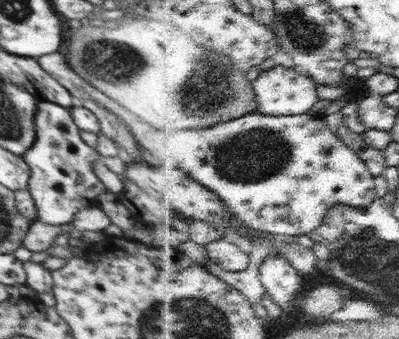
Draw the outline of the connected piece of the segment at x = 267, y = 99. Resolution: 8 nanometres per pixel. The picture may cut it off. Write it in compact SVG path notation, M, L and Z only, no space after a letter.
M281 65L261 72L254 82L258 98L260 99L261 113L265 115L303 115L308 114L319 101L319 83L311 75L302 75L295 69Z

